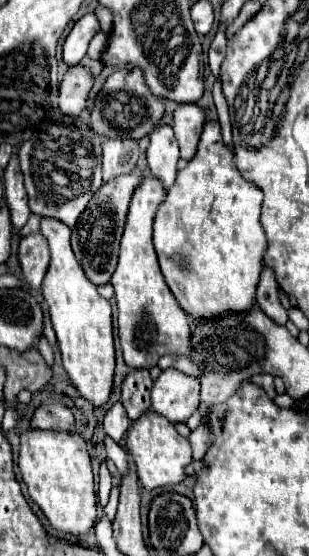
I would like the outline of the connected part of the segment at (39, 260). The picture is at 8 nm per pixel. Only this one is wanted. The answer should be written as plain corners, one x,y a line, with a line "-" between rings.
39,232
21,238
17,258
23,280
29,282
33,292
37,292
49,266
49,248
45,244
45,238

